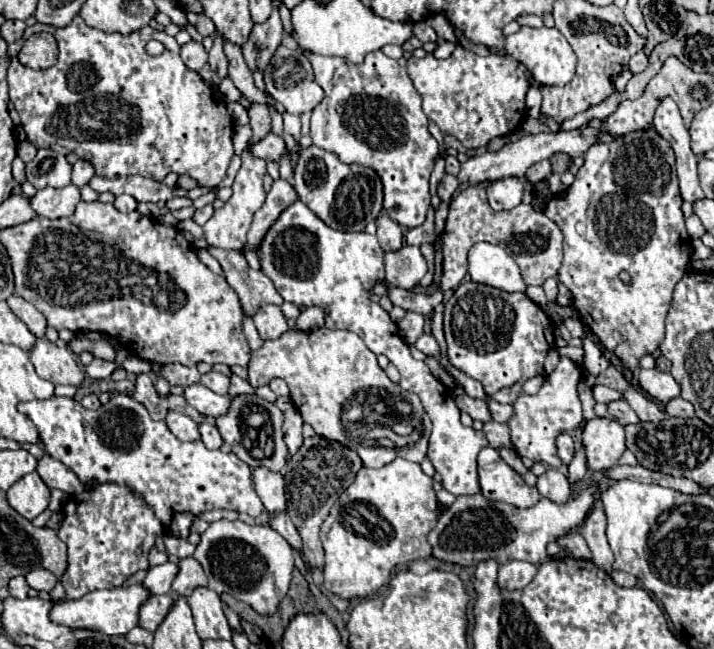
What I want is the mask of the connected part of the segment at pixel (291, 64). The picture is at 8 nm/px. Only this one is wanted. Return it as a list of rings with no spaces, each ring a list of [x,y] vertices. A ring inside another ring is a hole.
[[[289,35],[283,39],[283,45],[277,49],[277,53],[271,59],[271,65],[265,69],[263,77],[265,77],[267,93],[275,99],[275,103],[283,105],[285,111],[293,113],[293,115],[313,111],[325,97],[325,91],[313,79],[313,69],[311,69],[309,59],[303,55],[303,51],[295,45],[295,41]]]

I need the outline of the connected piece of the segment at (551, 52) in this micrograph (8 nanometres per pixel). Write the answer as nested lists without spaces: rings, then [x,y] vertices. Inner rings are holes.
[[[521,27],[519,33],[507,37],[505,51],[507,51],[507,55],[511,55],[511,57],[517,59],[519,63],[523,63],[523,65],[531,71],[533,79],[535,79],[539,85],[563,87],[563,85],[567,85],[567,83],[575,77],[577,57],[575,57],[575,53],[573,53],[571,45],[567,43],[567,39],[559,33],[559,29]]]

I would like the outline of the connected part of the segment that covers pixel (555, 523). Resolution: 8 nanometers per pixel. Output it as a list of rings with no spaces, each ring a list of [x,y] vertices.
[[[597,485],[583,489],[575,499],[567,501],[565,505],[551,503],[541,499],[535,507],[519,509],[507,503],[489,501],[481,493],[477,495],[463,495],[443,513],[437,525],[429,531],[427,541],[433,547],[433,557],[445,563],[457,563],[461,567],[475,567],[481,561],[493,559],[499,565],[511,559],[521,559],[529,563],[543,563],[547,561],[547,543],[555,541],[557,537],[575,531],[587,517],[587,511],[593,505],[593,495]]]

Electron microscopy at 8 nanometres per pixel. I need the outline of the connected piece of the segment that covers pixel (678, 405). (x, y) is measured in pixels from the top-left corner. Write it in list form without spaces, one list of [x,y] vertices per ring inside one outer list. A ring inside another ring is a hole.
[[[675,397],[671,399],[667,405],[665,405],[665,413],[669,417],[693,417],[695,411],[693,411],[693,405],[681,397]]]

